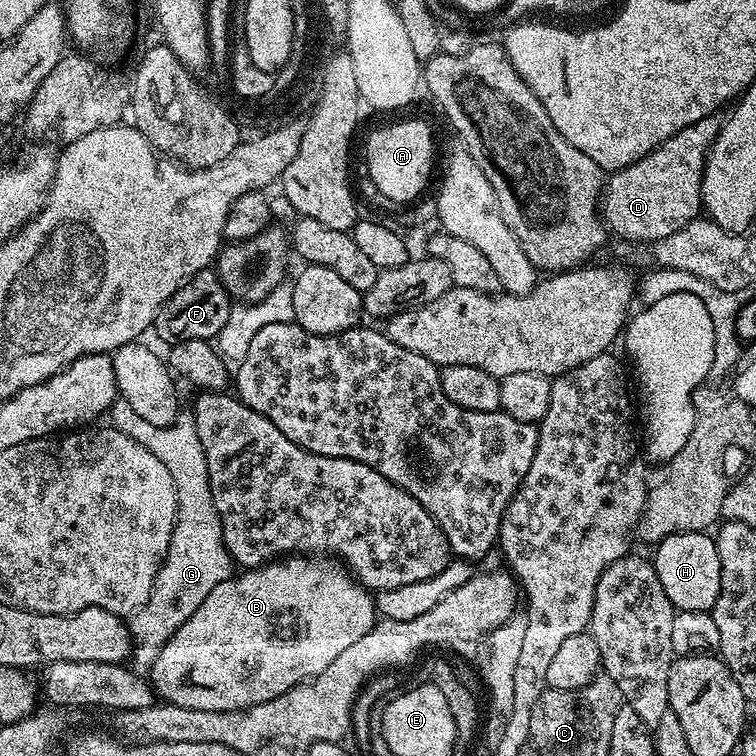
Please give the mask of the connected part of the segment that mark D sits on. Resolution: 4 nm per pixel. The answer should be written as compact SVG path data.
M716 114L702 118L678 130L678 134L666 138L666 142L646 154L637 164L620 168L607 177L602 193L602 219L613 237L621 236L624 240L648 246L662 238L670 238L670 234L682 230L682 226L701 215L700 179L704 176L704 163L707 162L708 152L720 132L721 123L721 117Z

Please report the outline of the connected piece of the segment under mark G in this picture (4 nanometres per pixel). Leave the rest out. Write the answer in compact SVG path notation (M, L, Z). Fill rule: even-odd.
M117 398L110 409L111 427L122 434L134 438L136 444L146 446L166 470L170 470L170 478L174 478L176 491L176 521L172 523L170 546L166 550L166 558L154 578L154 586L150 590L150 598L133 612L130 617L130 631L137 649L151 658L160 651L170 637L176 633L202 606L202 601L218 586L218 582L226 582L234 574L232 556L226 550L220 515L214 510L214 498L210 494L210 478L206 470L206 454L202 450L202 441L198 438L196 419L191 411L184 410L170 426L159 428L150 426L143 418L138 418L134 410L130 410L130 402Z

